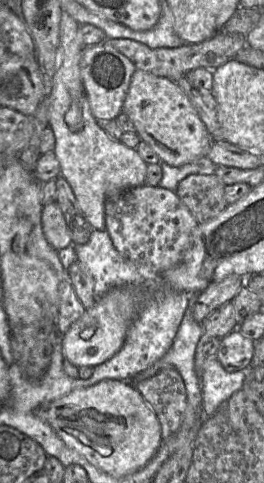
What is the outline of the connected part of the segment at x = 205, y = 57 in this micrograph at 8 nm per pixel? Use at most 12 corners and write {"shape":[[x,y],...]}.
{"shape":[[220,31],[209,40],[151,49],[106,38],[136,69],[176,81],[214,71],[246,45]]}

